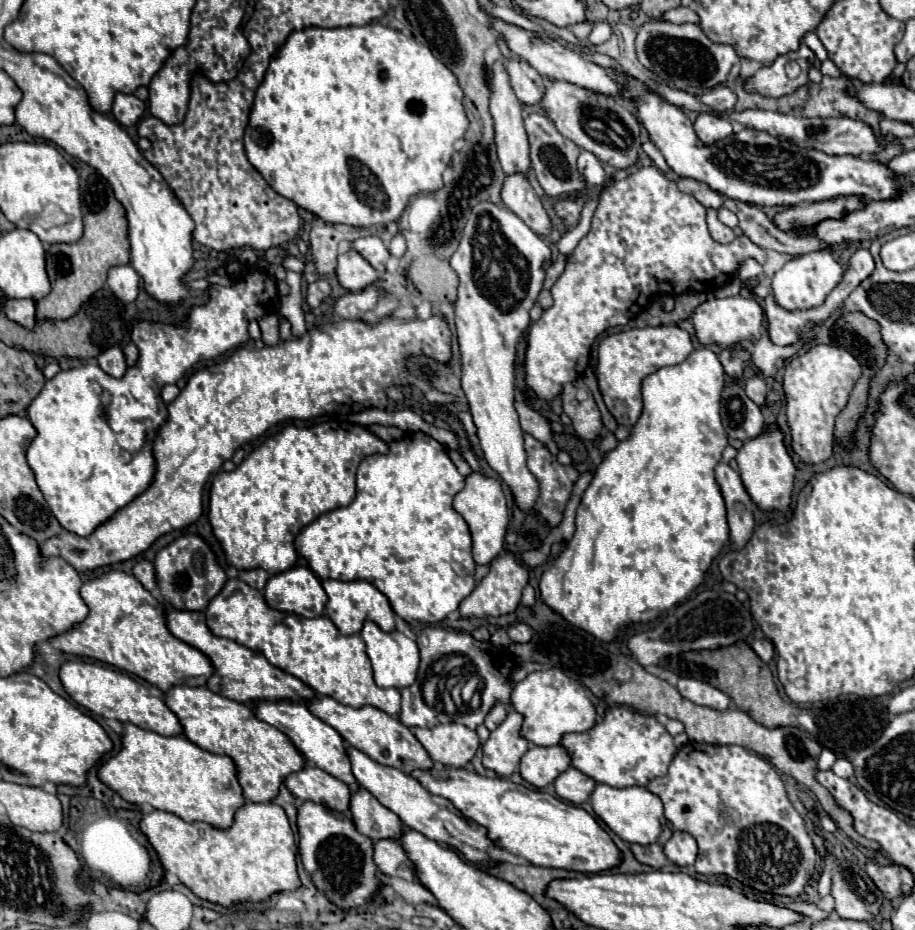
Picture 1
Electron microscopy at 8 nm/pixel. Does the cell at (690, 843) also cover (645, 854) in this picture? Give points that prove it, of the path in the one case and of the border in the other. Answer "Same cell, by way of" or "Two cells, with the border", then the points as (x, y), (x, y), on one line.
Two cells, with the border (662, 846), (662, 852), (664, 852), (666, 858), (668, 858), (670, 866)

